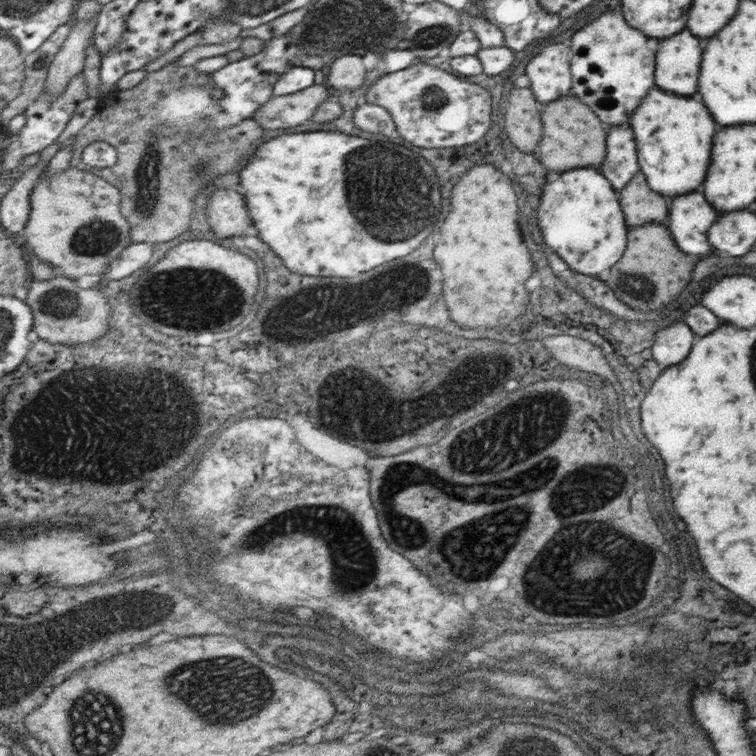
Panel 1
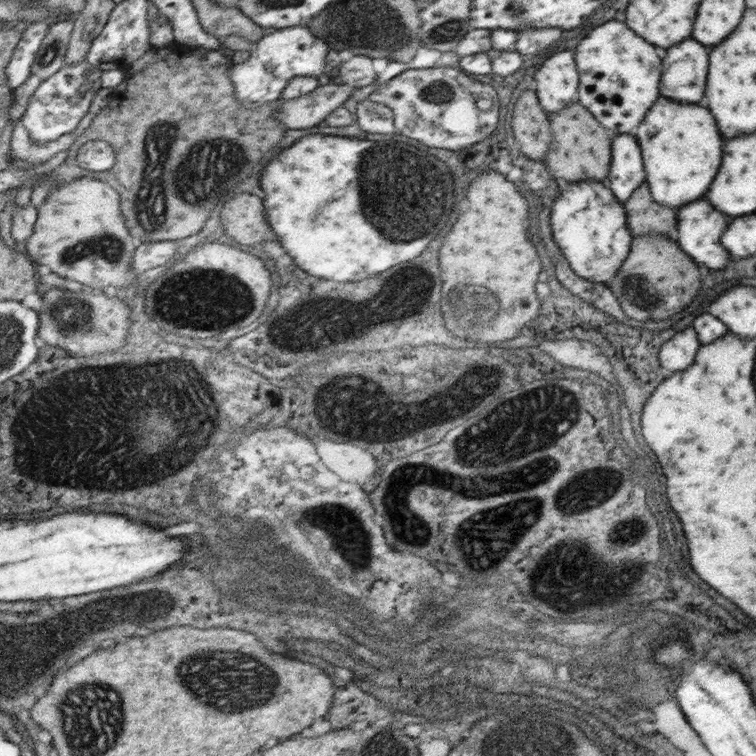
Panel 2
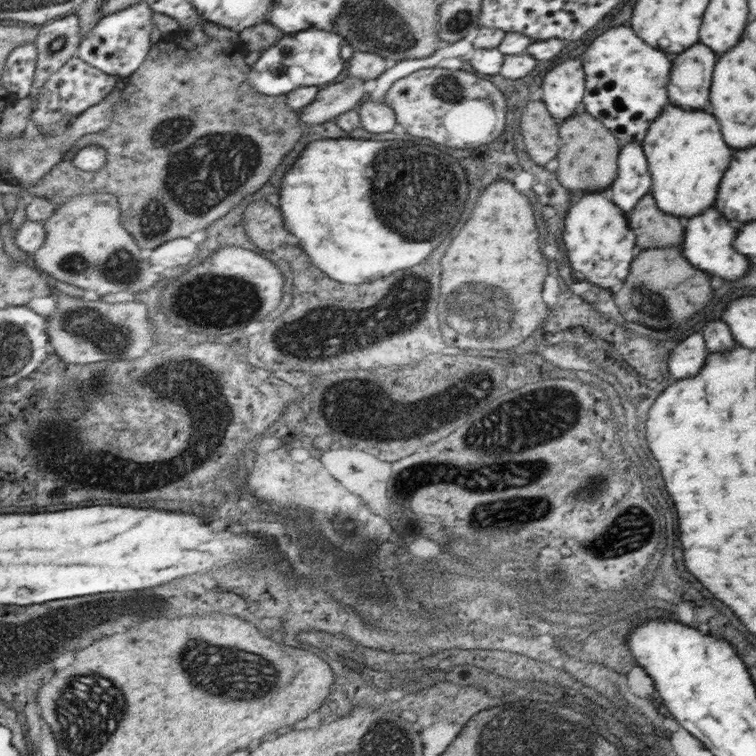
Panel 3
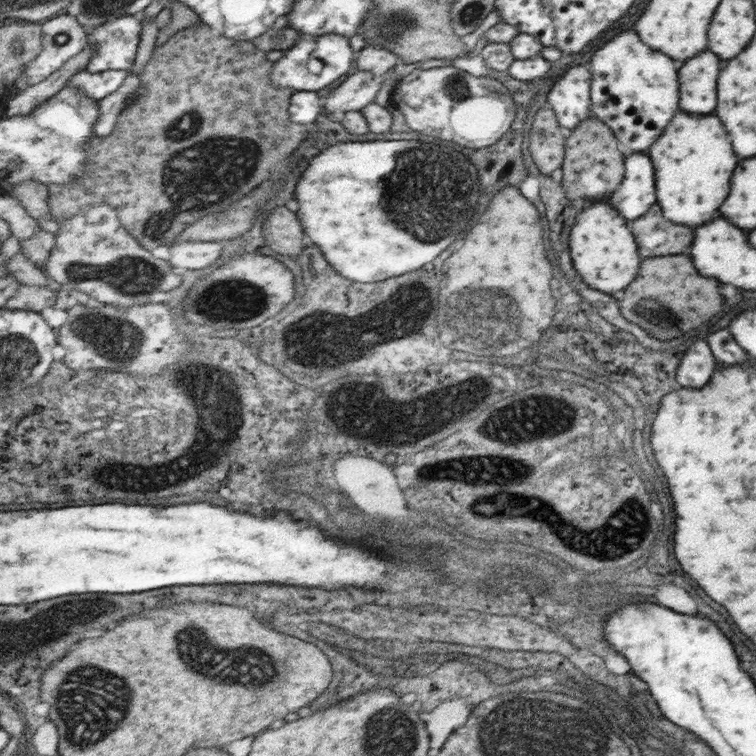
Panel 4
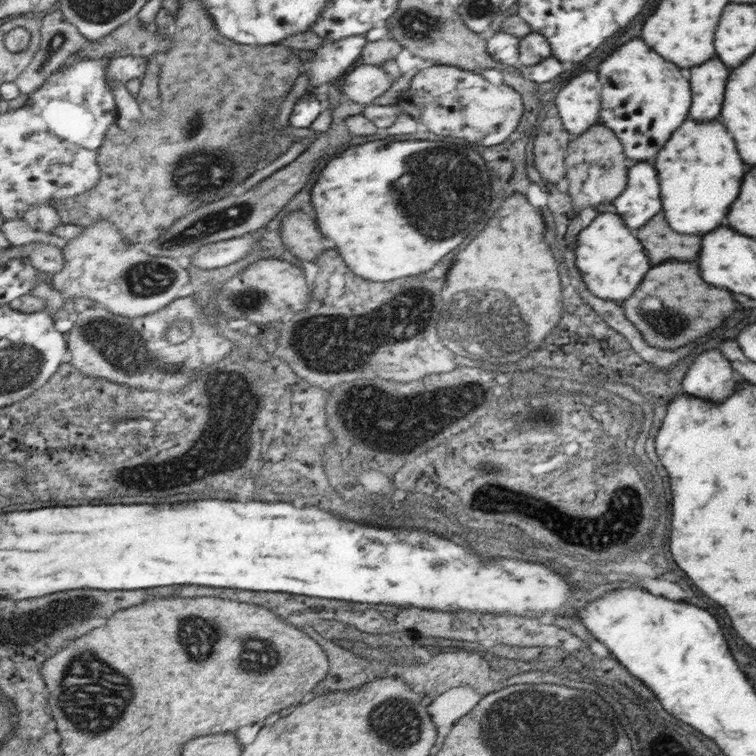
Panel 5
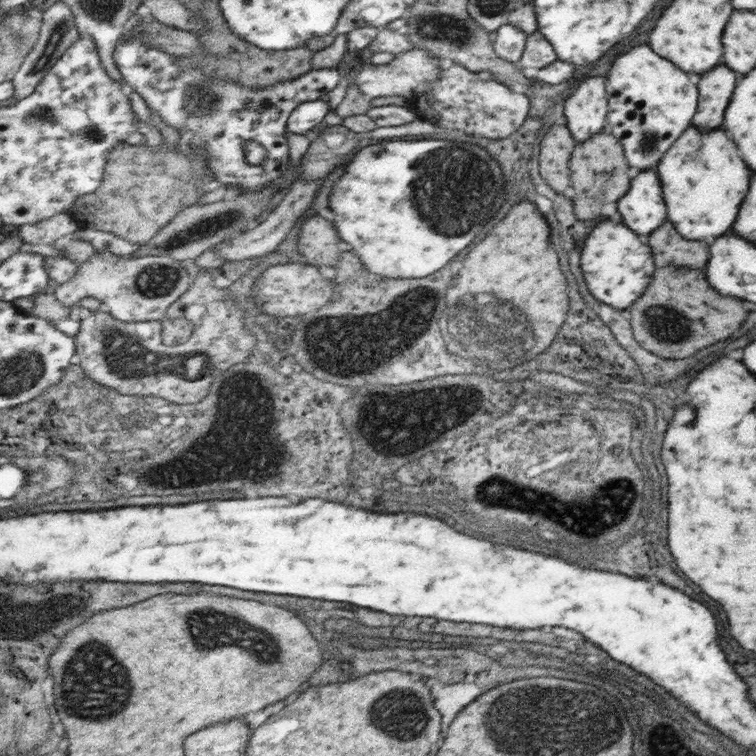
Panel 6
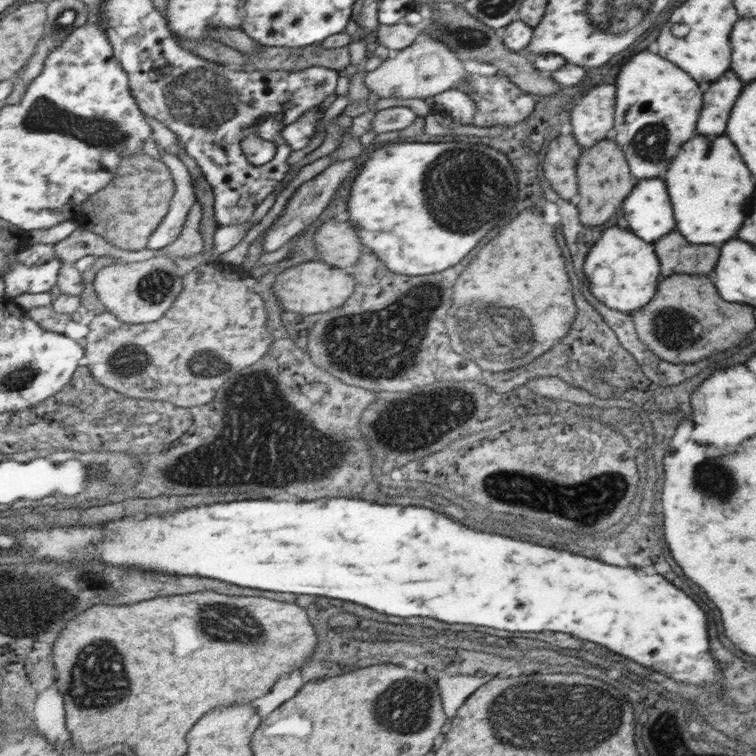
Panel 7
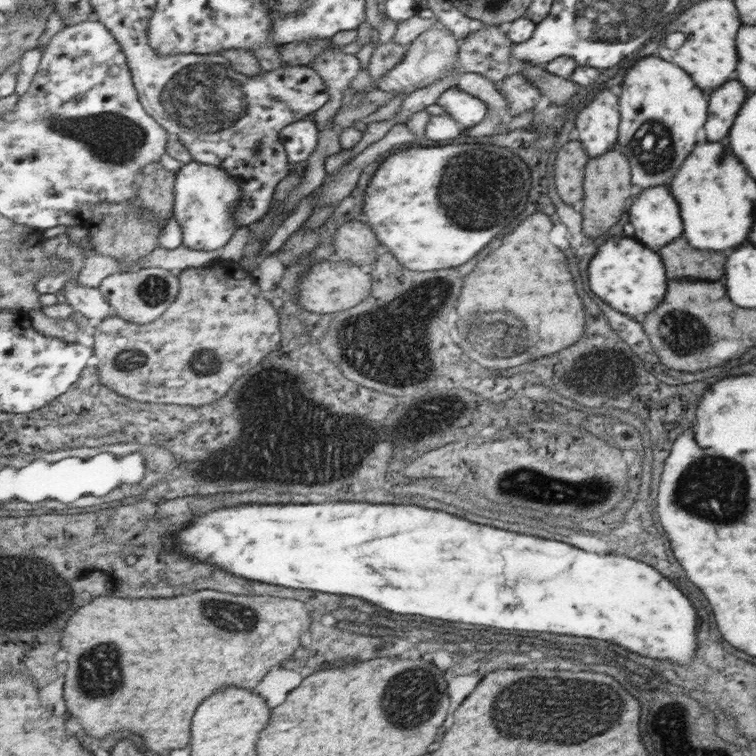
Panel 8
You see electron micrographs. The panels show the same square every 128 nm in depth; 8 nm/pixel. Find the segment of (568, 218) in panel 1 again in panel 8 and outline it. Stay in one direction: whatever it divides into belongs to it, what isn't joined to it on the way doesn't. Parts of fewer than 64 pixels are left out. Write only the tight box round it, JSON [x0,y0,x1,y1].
[590,186,684,319]

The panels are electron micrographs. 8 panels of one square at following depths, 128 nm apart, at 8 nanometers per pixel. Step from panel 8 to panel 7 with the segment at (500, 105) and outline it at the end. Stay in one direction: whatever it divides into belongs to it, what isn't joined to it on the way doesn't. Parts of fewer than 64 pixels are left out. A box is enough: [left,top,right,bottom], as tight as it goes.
[364,36,468,98]

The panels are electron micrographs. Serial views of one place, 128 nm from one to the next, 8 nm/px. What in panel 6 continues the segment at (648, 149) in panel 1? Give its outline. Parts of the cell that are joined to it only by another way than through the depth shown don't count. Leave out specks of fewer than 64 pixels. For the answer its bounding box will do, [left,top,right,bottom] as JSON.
[658,128,752,240]

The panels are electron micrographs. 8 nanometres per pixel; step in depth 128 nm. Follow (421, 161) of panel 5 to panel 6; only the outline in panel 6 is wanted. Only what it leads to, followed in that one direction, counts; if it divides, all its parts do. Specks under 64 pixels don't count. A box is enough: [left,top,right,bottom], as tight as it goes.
[328,140,506,278]

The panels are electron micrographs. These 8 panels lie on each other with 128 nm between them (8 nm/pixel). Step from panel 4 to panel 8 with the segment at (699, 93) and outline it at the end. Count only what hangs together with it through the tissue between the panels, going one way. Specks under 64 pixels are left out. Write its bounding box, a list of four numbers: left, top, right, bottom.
[706,80,746,142]

